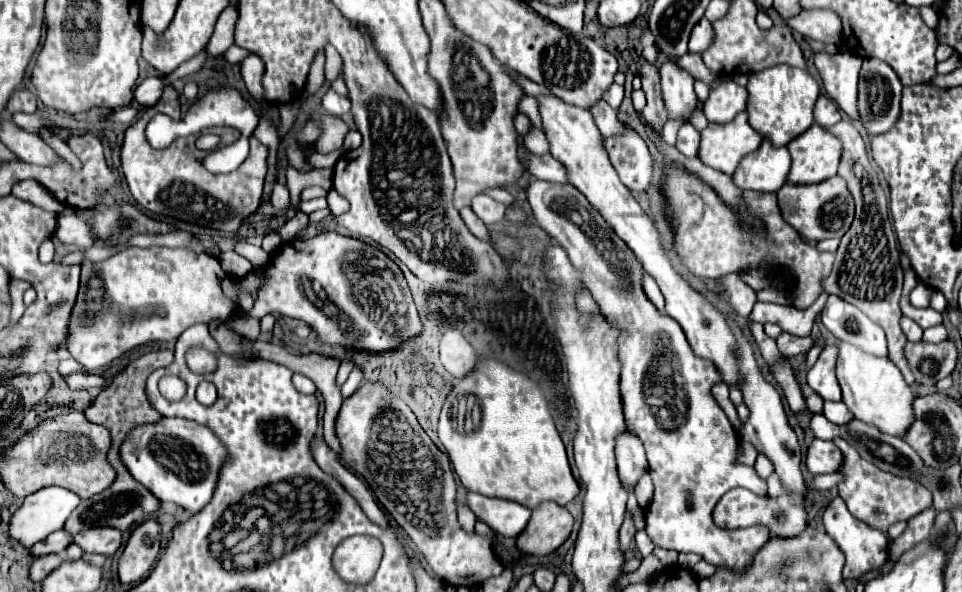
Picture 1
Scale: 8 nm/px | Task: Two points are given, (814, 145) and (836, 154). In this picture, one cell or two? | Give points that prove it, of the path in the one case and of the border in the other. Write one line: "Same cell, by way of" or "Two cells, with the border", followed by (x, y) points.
Same cell, by way of (814, 153)

